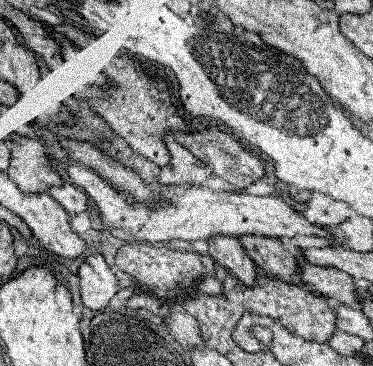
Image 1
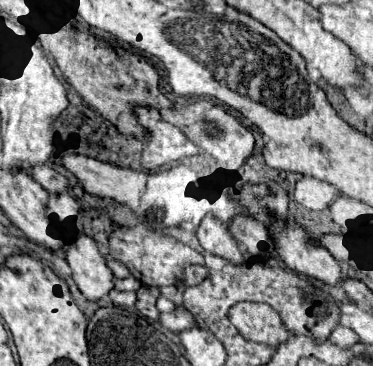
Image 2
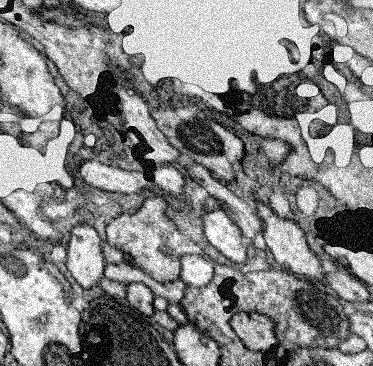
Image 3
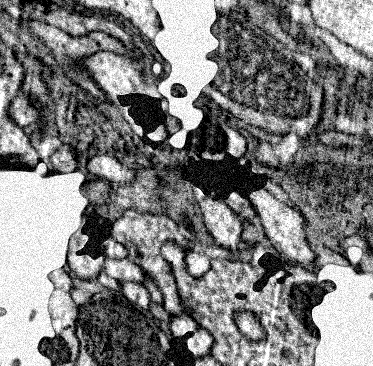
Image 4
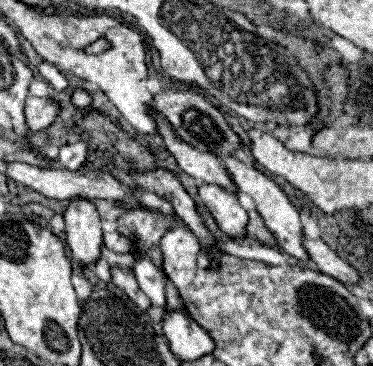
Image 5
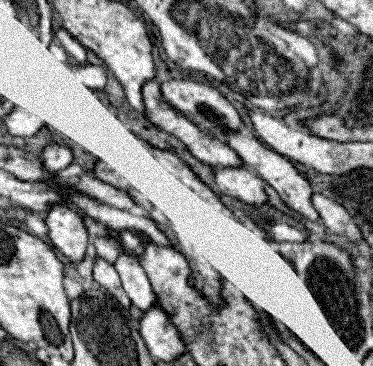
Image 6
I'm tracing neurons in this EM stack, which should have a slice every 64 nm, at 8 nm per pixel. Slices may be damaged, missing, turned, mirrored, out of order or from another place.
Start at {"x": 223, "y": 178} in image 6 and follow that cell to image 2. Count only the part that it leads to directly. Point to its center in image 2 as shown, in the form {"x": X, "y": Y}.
{"x": 216, "y": 240}

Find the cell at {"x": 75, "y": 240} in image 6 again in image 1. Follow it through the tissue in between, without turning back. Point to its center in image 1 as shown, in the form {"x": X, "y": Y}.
{"x": 99, "y": 287}

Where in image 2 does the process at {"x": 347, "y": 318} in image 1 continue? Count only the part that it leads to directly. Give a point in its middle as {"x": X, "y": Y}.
{"x": 371, "y": 331}

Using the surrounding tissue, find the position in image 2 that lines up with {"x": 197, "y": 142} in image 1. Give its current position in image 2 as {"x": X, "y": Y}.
{"x": 189, "y": 123}

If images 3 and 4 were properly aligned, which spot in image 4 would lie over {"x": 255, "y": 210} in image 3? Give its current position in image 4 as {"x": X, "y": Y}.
{"x": 253, "y": 205}

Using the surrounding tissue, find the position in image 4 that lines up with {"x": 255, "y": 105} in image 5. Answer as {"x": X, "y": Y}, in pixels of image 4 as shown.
{"x": 253, "y": 105}

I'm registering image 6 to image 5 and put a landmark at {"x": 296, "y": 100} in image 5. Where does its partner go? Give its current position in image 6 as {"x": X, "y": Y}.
{"x": 306, "y": 93}

